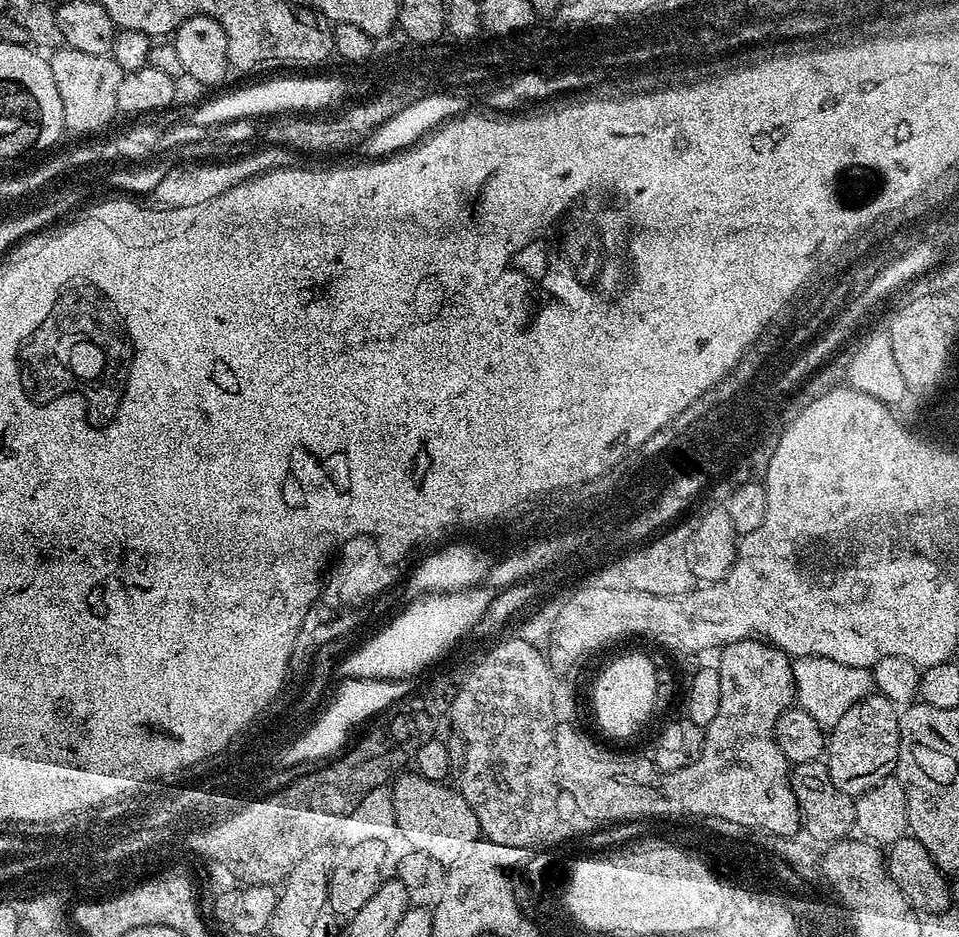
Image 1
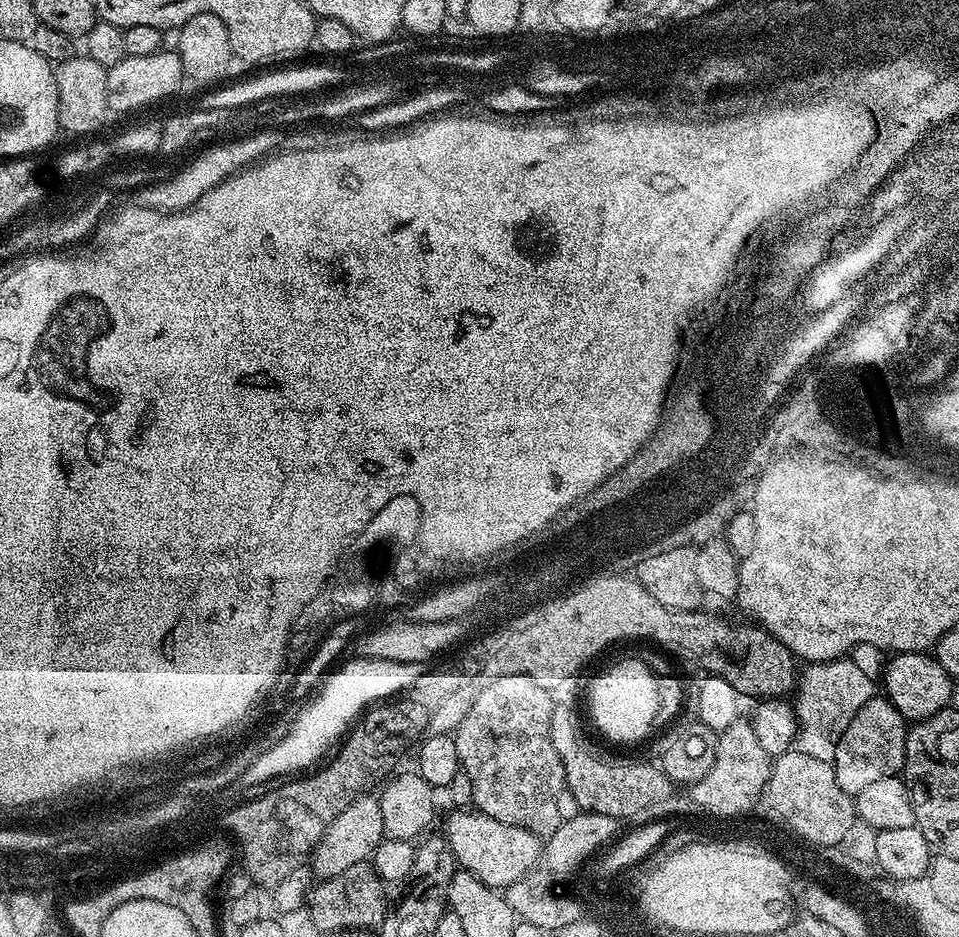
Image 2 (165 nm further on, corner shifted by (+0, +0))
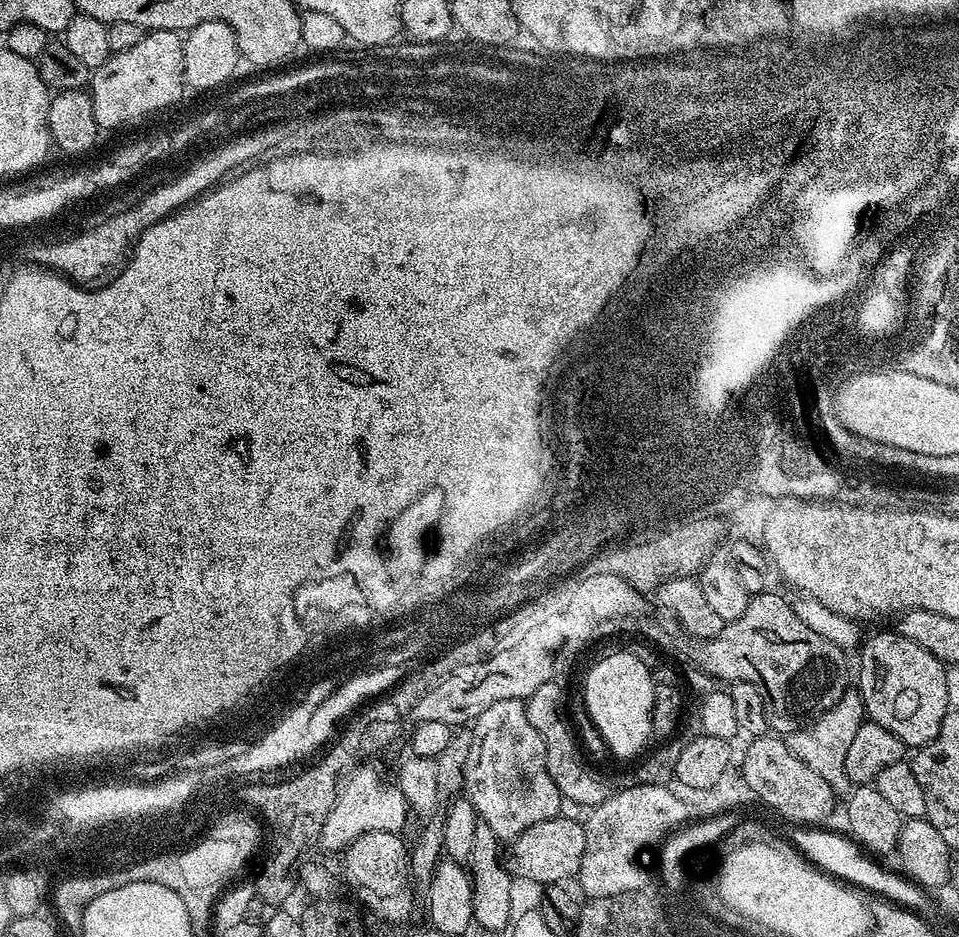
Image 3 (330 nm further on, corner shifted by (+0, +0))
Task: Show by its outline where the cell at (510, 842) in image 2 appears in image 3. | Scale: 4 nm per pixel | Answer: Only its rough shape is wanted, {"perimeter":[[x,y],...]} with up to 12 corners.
{"perimeter":[[561,814],[511,841],[511,871],[536,884],[580,871],[583,823]]}

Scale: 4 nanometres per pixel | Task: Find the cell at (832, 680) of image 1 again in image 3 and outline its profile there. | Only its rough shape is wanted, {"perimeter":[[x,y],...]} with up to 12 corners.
{"perimeter":[[859,691],[787,733],[788,749],[847,793],[846,750],[866,723]]}

